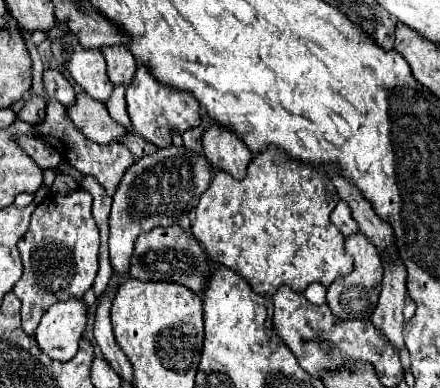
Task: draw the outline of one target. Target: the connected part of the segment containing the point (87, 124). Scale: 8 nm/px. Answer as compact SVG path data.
M80 92L76 98L76 104L68 108L68 116L72 118L74 126L90 140L98 144L110 144L110 142L122 142L126 136L126 128L112 120L106 106L90 96L86 92Z

